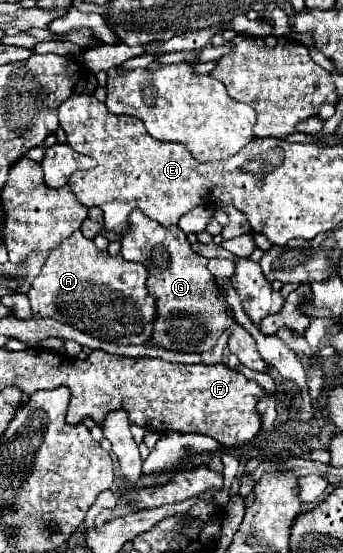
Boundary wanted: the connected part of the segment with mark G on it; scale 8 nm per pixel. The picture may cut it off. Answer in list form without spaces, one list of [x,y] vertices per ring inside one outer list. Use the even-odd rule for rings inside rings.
[[[140,210],[130,216],[130,230],[122,238],[122,256],[130,262],[140,262],[148,268],[148,290],[156,300],[156,320],[152,322],[152,338],[148,346],[164,348],[172,352],[202,354],[214,348],[214,342],[222,332],[230,332],[228,348],[240,358],[240,362],[252,370],[264,372],[266,362],[262,360],[256,340],[242,328],[234,316],[232,306],[216,286],[206,264],[208,258],[192,252],[186,234],[176,228],[164,228],[158,222],[144,216]]]

